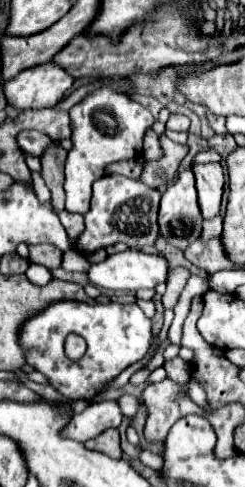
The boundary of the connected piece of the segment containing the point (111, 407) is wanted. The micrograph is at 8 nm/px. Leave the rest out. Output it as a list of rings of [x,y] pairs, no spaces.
[[[115,401],[91,403],[85,411],[71,417],[71,421],[61,431],[61,437],[85,443],[109,427],[119,427],[121,417],[123,413]]]

